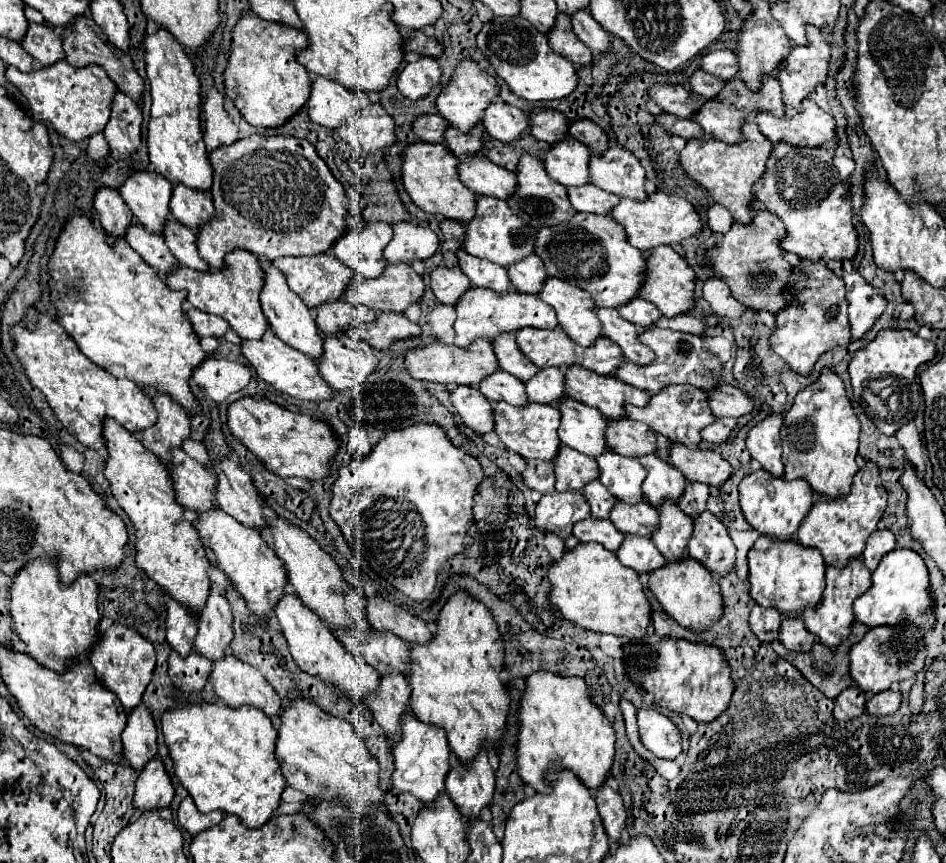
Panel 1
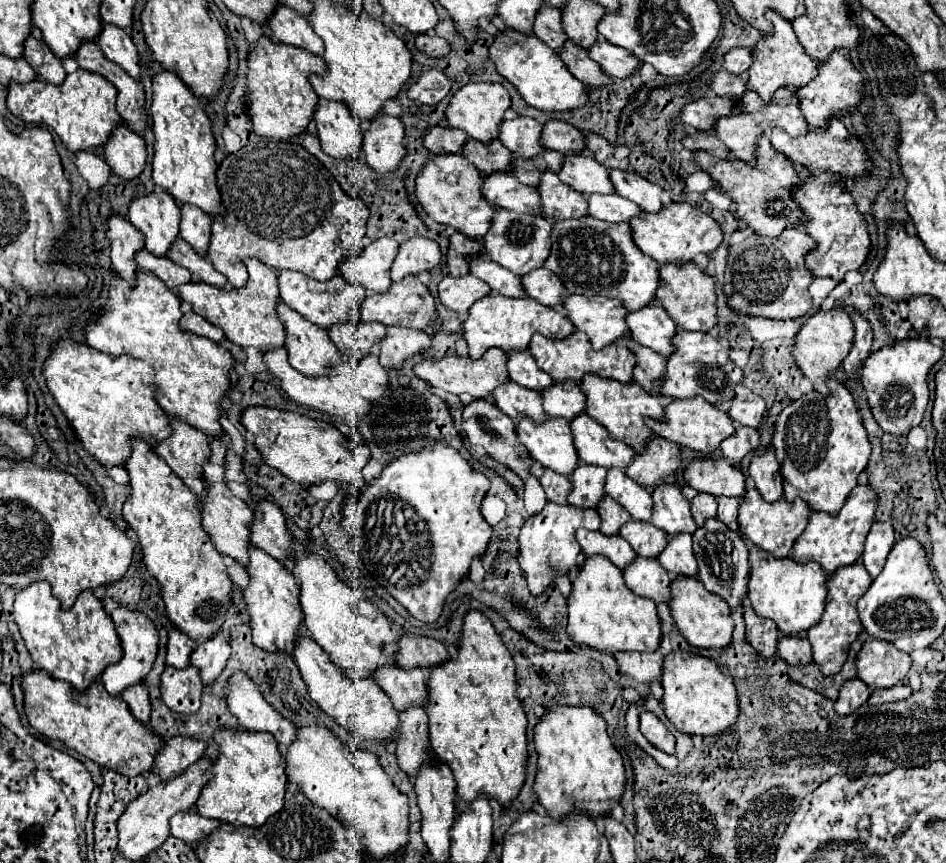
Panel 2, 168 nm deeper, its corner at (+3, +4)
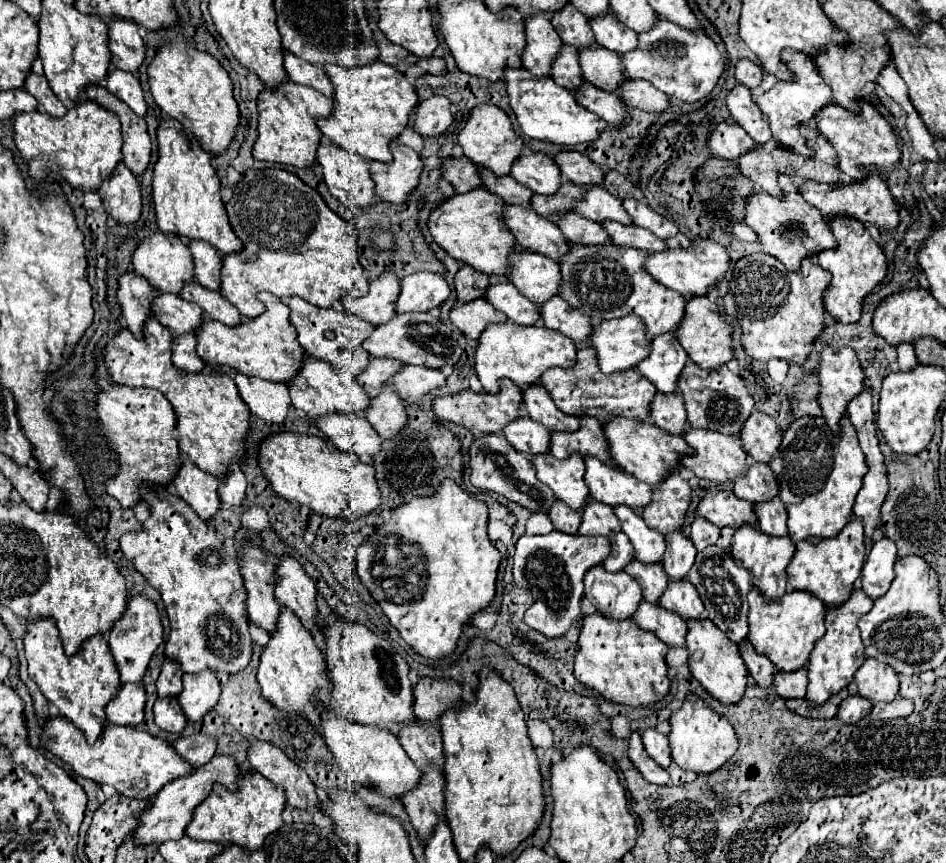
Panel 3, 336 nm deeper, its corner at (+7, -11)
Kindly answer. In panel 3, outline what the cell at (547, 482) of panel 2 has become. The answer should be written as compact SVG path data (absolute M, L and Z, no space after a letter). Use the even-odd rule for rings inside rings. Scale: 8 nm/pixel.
M557 500L549 512L549 518L555 526L555 530L561 530L565 534L577 534L577 528L581 524L581 516L579 512L575 512L573 508L565 506L561 500Z

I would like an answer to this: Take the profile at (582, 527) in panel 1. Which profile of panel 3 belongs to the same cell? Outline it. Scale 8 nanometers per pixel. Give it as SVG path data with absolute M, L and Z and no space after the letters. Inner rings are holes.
M595 566L585 574L585 598L611 620L631 620L643 600L639 584L627 572L607 574L603 566Z

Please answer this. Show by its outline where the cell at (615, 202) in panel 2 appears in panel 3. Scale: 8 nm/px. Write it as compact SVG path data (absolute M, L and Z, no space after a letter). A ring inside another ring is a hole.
M607 220L603 222L603 228L609 232L613 244L617 246L629 246L629 248L639 248L645 252L663 252L667 248L667 242L651 234L649 230L641 226L623 226L619 222Z

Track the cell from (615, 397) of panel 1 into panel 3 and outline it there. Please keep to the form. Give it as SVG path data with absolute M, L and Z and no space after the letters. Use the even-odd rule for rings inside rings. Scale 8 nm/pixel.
M613 418L603 426L613 460L631 476L637 480L657 486L665 474L669 474L673 468L679 468L683 456L693 456L693 448L683 440L683 436L667 434L665 430L649 424L649 422L637 422L629 418Z

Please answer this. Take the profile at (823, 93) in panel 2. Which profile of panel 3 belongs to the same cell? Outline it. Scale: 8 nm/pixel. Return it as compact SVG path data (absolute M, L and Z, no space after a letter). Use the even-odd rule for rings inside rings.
M863 102L861 108L863 108L861 114L853 114L837 104L829 104L815 118L817 130L839 152L839 166L841 166L839 172L847 174L851 180L863 180L867 174L875 170L893 168L901 160L901 148L889 122L871 104Z

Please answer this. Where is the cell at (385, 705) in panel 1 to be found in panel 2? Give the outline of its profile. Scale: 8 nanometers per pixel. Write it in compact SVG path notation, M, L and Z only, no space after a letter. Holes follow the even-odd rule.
M411 705L399 711L399 725L393 737L395 755L401 769L411 775L417 771L421 761L429 753L429 735L427 735L427 713L421 705Z

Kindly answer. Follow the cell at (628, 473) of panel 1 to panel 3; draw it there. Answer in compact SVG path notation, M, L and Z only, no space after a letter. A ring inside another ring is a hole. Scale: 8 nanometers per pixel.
M615 506L613 510L623 526L623 532L629 536L635 548L635 560L643 564L661 562L665 554L665 536L659 532L653 532L645 524L645 520L629 506Z

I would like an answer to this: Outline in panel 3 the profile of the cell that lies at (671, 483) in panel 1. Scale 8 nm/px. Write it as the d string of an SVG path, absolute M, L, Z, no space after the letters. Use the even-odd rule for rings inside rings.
M681 532L667 534L665 542L667 542L667 550L663 556L663 568L669 580L681 580L687 576L689 568L693 566L697 550L691 544L691 540Z

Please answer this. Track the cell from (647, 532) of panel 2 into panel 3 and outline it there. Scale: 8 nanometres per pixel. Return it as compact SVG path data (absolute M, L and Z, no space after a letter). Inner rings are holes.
M633 560L625 572L637 580L637 584L643 590L643 598L651 604L659 604L661 592L665 592L665 584L669 584L669 578L665 576L665 570L661 564L641 564Z

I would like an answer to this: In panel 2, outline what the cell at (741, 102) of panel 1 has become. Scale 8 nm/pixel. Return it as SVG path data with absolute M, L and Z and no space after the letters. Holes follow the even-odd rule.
M781 87L775 91L771 103L765 103L757 93L753 91L745 91L745 95L741 97L739 103L733 105L731 115L719 117L715 123L715 135L729 147L731 155L735 159L747 161L747 163L755 163L755 149L757 149L757 139L771 127L781 127L785 129L791 137L799 137L803 133L809 131L799 107L797 107L797 95L793 89Z

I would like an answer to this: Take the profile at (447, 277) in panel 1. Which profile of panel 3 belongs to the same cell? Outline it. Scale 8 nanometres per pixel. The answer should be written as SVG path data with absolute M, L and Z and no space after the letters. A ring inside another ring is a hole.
M479 298L473 302L465 302L461 306L455 306L449 314L451 322L471 340L479 340L481 330L485 330L489 324L507 322L507 316L499 310L495 310L487 300Z

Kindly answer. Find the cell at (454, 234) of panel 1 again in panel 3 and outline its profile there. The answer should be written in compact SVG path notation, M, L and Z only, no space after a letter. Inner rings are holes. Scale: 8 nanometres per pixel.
M461 266L461 270L455 274L455 292L461 302L485 298L487 288L489 288L489 276L473 270L471 266Z

